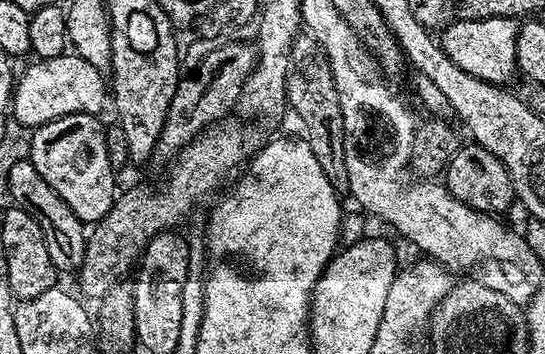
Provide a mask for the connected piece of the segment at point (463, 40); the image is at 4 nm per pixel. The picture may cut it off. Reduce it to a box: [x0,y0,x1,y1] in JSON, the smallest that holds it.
[439,16,521,86]

